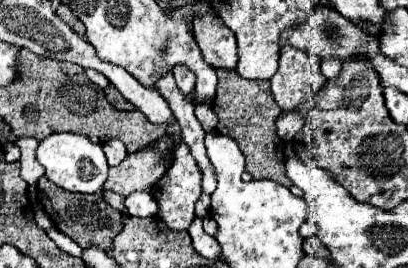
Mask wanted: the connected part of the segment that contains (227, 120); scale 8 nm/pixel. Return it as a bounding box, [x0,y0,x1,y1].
[213,70,291,186]

